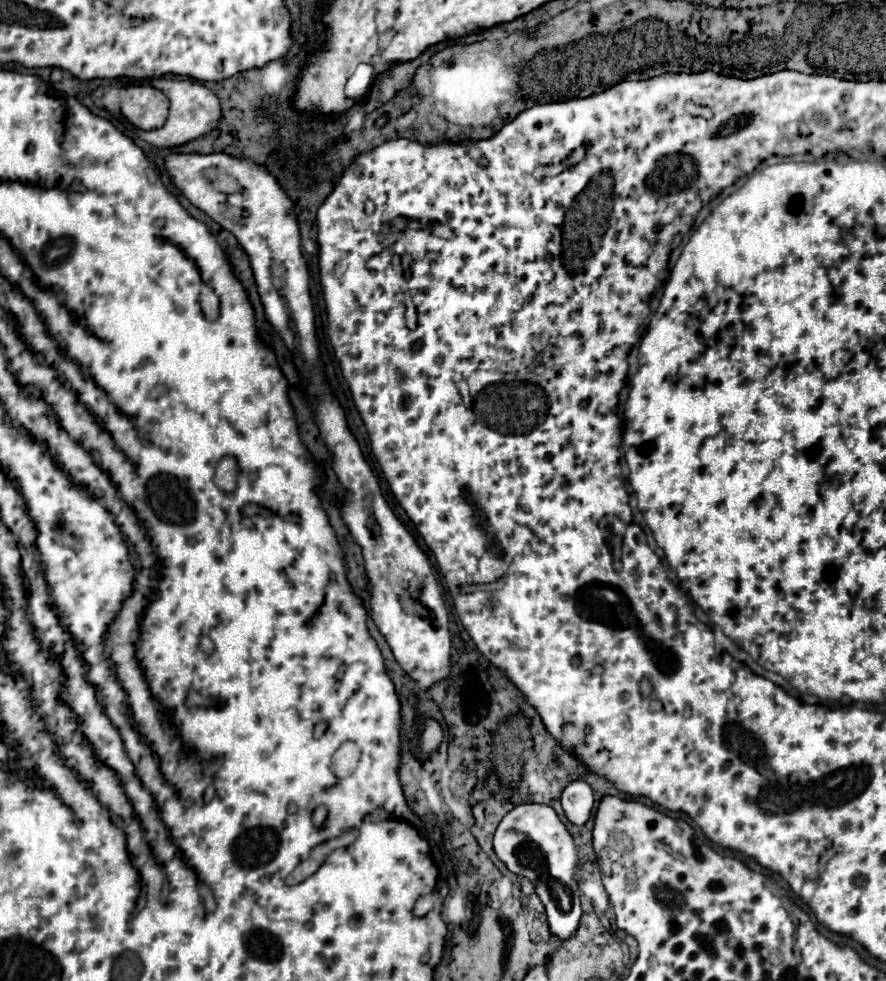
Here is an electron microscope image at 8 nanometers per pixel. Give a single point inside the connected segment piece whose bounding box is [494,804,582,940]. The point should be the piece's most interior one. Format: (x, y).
(532, 841)

